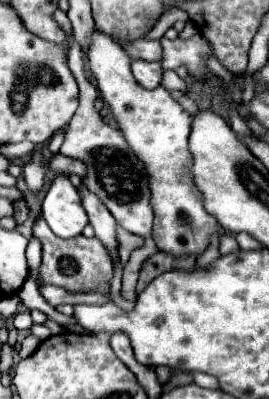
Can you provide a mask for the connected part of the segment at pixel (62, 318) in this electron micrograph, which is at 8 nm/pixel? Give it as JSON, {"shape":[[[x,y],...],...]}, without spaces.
{"shape":[[[30,276],[26,279],[21,289],[18,291],[22,303],[30,310],[37,309],[45,313],[49,318],[56,321],[61,326],[76,324],[77,321],[73,316],[66,316],[50,306],[41,295],[38,285]]]}

